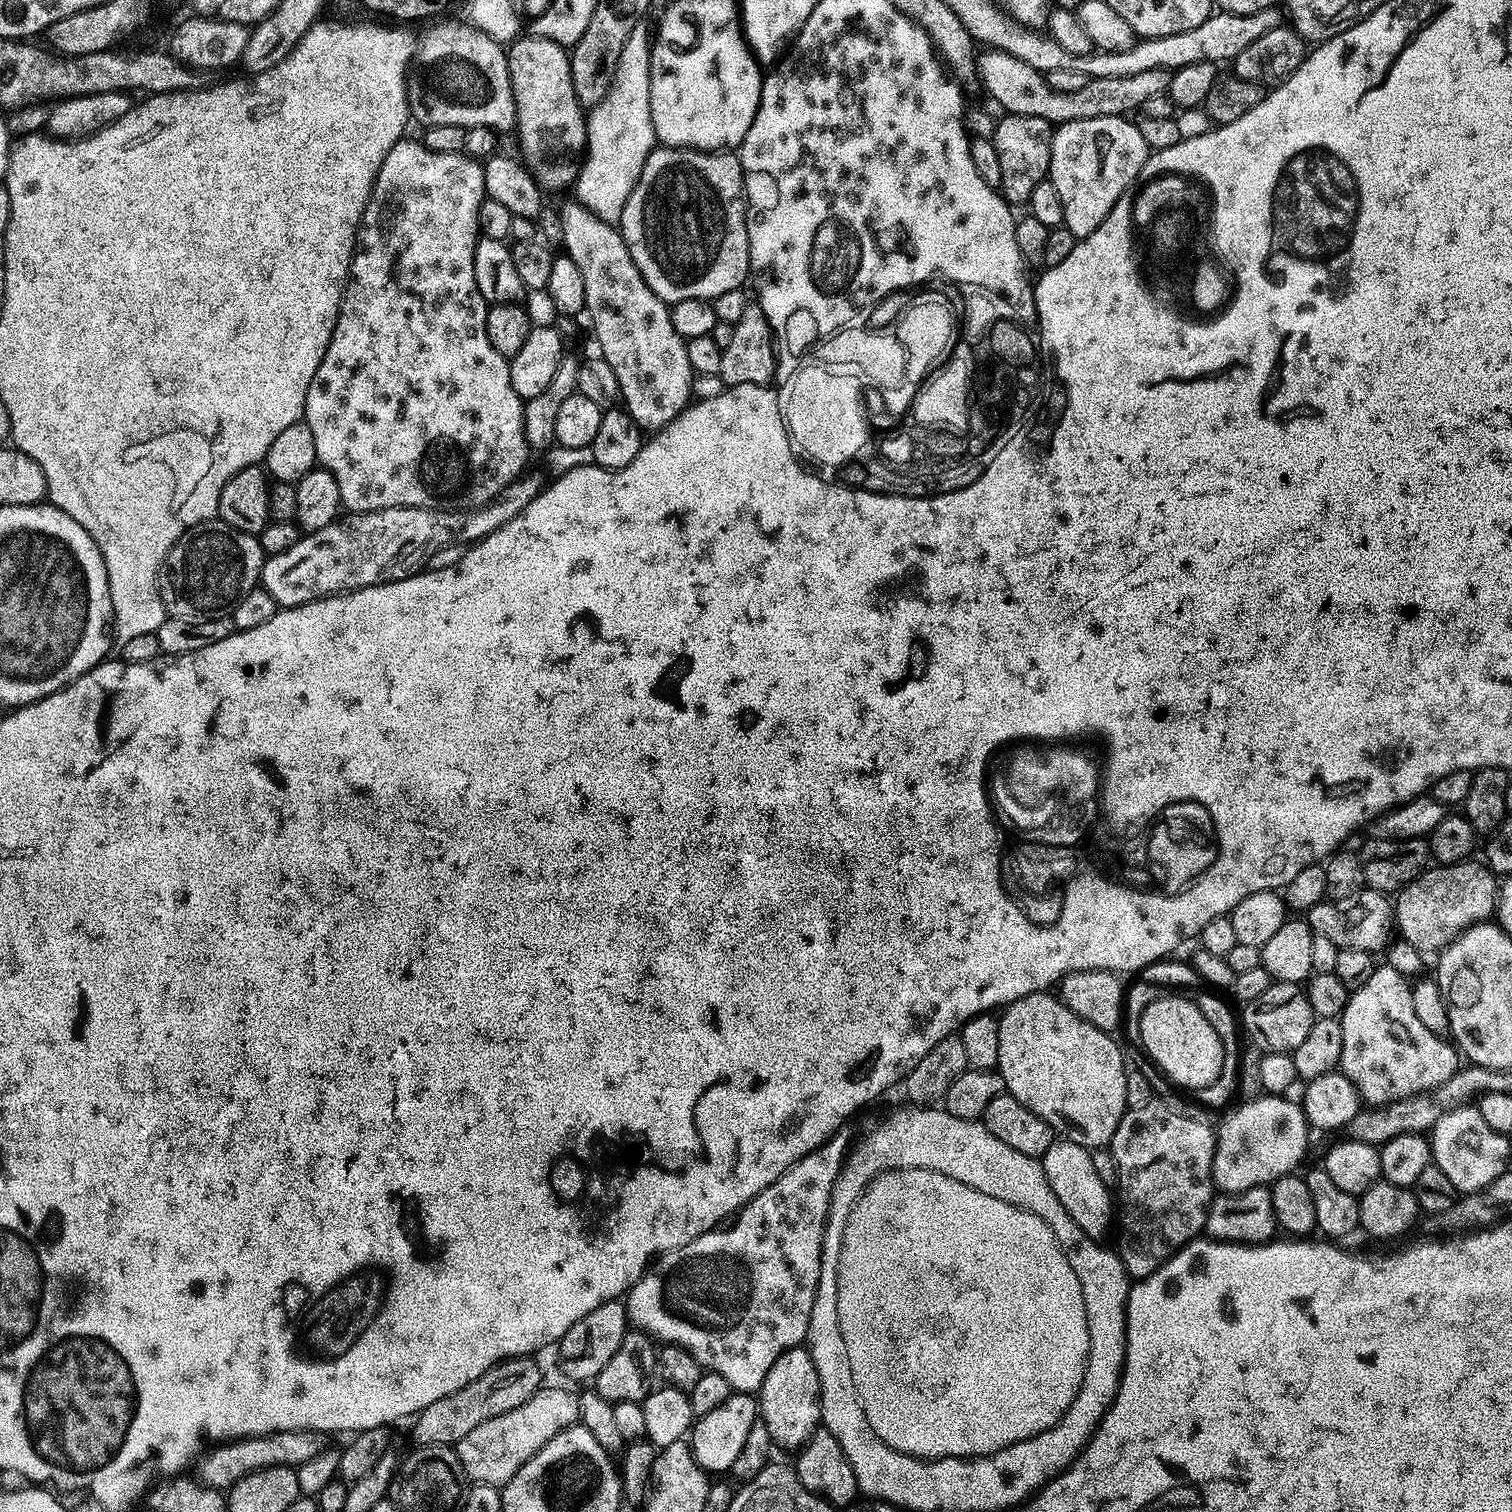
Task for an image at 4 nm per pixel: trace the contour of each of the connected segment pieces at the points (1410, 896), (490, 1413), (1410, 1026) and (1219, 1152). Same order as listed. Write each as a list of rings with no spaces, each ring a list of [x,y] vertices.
[[[1461,862],[1458,864],[1445,864],[1432,866],[1420,873],[1400,889],[1394,900],[1394,914],[1402,912],[1418,912],[1430,910],[1430,914],[1440,914],[1438,922],[1446,924],[1446,936],[1454,926],[1458,926],[1458,935],[1472,928],[1475,924],[1483,924],[1496,911],[1496,898],[1498,895],[1497,877],[1488,869],[1487,863],[1472,864]]]
[[[513,1358],[502,1360],[495,1368],[486,1374],[474,1378],[462,1390],[454,1390],[446,1398],[438,1398],[430,1406],[426,1406],[415,1417],[416,1425],[412,1428],[412,1436],[417,1445],[447,1444],[456,1445],[470,1430],[482,1426],[482,1422],[490,1422],[490,1418],[498,1418],[498,1414],[506,1414],[510,1410],[518,1410],[531,1398],[535,1392],[540,1391],[540,1368],[532,1358]]]
[[[1377,966],[1374,974],[1362,986],[1348,997],[1344,1013],[1339,1016],[1342,1026],[1342,1058],[1339,1071],[1344,1073],[1358,1090],[1361,1101],[1368,1106],[1393,1104],[1411,1096],[1431,1093],[1461,1067],[1462,1060],[1457,1049],[1445,1037],[1430,1034],[1418,1014],[1414,1014],[1412,984],[1398,971],[1389,966]]]
[[[1263,1094],[1254,1100],[1244,1100],[1241,1108],[1236,1108],[1215,1129],[1216,1149],[1212,1163],[1212,1183],[1221,1193],[1245,1192],[1251,1188],[1271,1185],[1272,1181],[1295,1173],[1308,1152],[1308,1132],[1310,1125],[1304,1117],[1303,1107],[1292,1098],[1280,1094]]]

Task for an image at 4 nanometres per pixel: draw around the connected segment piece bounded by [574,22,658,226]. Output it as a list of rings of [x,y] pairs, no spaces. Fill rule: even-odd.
[[[640,23],[638,26],[634,26],[634,30],[630,30],[630,38],[626,38],[626,46],[622,46],[622,58],[618,58],[618,70],[614,74],[612,79],[612,85],[610,90],[606,94],[606,98],[602,98],[602,102],[598,102],[587,113],[586,119],[588,122],[588,146],[586,149],[586,155],[584,163],[580,166],[580,176],[577,178],[574,185],[574,193],[576,192],[575,199],[584,208],[589,208],[599,220],[605,220],[607,224],[616,226],[619,225],[622,218],[622,210],[626,210],[626,202],[630,198],[630,194],[634,190],[634,186],[638,182],[638,178],[642,174],[642,166],[646,166],[646,158],[652,152],[652,149],[657,147],[658,141],[656,139],[656,131],[654,130],[654,122],[652,121],[652,115],[650,114],[650,62],[652,61],[652,40],[650,39],[650,32],[648,36],[647,23]]]

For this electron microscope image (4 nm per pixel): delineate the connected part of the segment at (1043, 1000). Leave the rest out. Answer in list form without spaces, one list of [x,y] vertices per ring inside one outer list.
[[[1047,991],[1031,992],[1003,1009],[998,1026],[998,1062],[996,1068],[1004,1080],[1007,1095],[1018,1098],[1022,1106],[1034,1110],[1052,1127],[1053,1133],[1095,1150],[1111,1145],[1112,1135],[1128,1108],[1126,1063],[1109,1033],[1090,1026],[1074,1014],[1064,1001]]]

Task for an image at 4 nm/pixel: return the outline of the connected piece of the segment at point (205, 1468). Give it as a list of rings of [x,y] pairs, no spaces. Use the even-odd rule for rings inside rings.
[[[286,1430],[285,1432],[272,1432],[269,1436],[245,1436],[242,1440],[229,1440],[213,1447],[216,1449],[212,1453],[209,1451],[199,1461],[199,1464],[201,1463],[199,1475],[211,1478],[210,1482],[213,1487],[227,1490],[233,1488],[247,1472],[257,1472],[270,1466],[303,1469],[303,1464],[308,1464],[315,1456],[323,1454],[328,1440],[329,1437],[325,1433],[314,1430]]]

